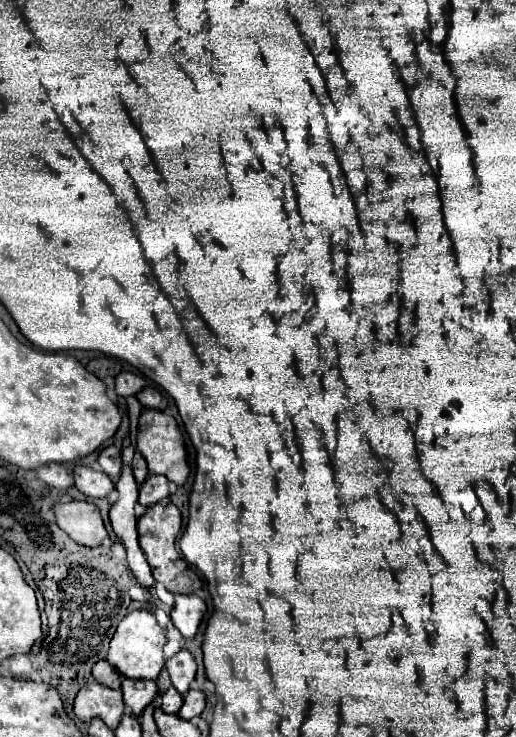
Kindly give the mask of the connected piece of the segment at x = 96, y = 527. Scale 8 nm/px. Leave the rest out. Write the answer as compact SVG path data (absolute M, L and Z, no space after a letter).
M71 501L57 503L53 507L57 525L77 543L87 547L99 547L107 537L103 517L97 505L89 501Z

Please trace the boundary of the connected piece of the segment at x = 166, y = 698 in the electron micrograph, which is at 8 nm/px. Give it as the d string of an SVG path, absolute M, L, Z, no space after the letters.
M169 687L163 695L161 695L161 709L167 713L179 713L183 705L183 695L179 691L175 691L175 687Z

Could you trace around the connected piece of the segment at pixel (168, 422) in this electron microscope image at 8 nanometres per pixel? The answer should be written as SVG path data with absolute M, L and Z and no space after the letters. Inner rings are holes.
M147 385L139 395L137 399L141 401L143 407L147 407L147 411L143 411L141 419L139 419L139 433L137 433L137 449L141 451L141 455L145 457L147 465L149 465L149 471L151 473L159 473L159 475L165 475L169 481L181 485L187 481L189 477L189 465L185 461L185 445L183 445L183 435L181 435L181 429L177 425L177 421L163 413L163 409L167 407L167 397ZM155 409L161 409L161 411L155 411Z

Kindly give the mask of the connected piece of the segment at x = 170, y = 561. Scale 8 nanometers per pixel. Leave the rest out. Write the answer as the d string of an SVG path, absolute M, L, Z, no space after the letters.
M161 503L149 507L147 513L137 521L137 531L139 531L139 545L151 565L151 573L157 583L163 583L165 589L171 593L195 593L197 589L203 587L199 575L183 561L183 557L175 547L175 539L181 531L181 513L173 503L169 503L167 507L163 507Z

